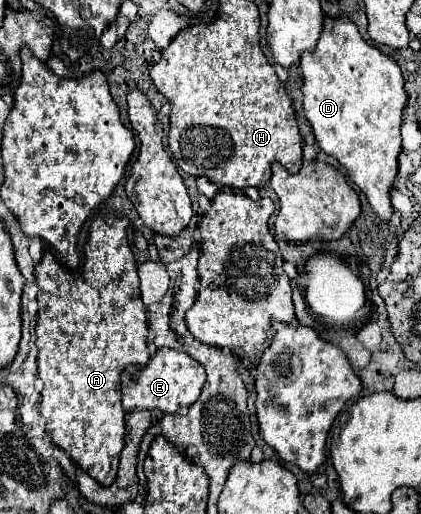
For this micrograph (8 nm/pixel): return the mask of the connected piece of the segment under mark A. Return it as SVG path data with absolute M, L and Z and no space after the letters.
M100 207L90 225L90 239L86 243L83 271L66 269L54 253L45 252L36 265L38 283L38 323L36 323L36 347L38 347L38 375L44 381L40 413L46 419L46 435L56 447L66 451L78 467L90 477L108 487L118 473L118 457L124 449L124 411L122 411L122 373L128 365L148 365L148 323L146 307L140 299L140 279L136 273L136 261L126 237L128 219L120 213Z

